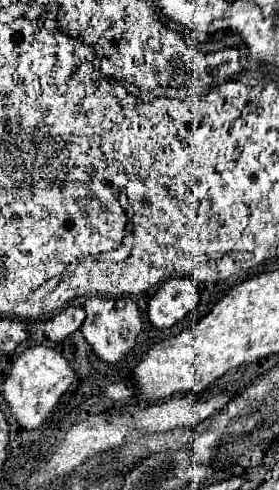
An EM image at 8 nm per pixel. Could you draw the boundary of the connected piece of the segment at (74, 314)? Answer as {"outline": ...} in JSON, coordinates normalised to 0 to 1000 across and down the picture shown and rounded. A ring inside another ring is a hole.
{"outline":[[[247,624],[168,653],[168,690],[190,698],[219,698],[247,682],[283,673],[297,653],[305,653],[305,633],[290,624]]]}

